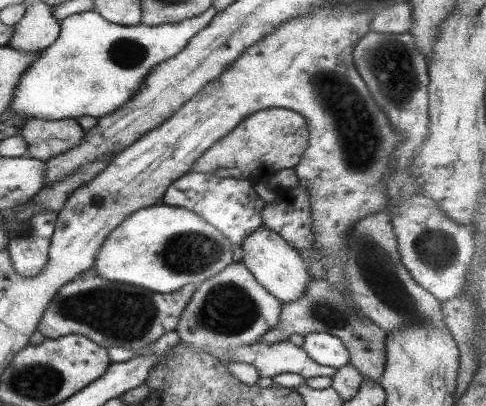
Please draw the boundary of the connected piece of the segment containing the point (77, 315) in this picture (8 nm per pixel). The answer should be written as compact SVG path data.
M88 269L59 288L42 314L36 330L44 339L77 334L106 350L111 346L119 346L138 351L157 341L166 332L175 330L180 314L195 289L196 285L187 284L170 293L156 293L129 284L107 282Z

